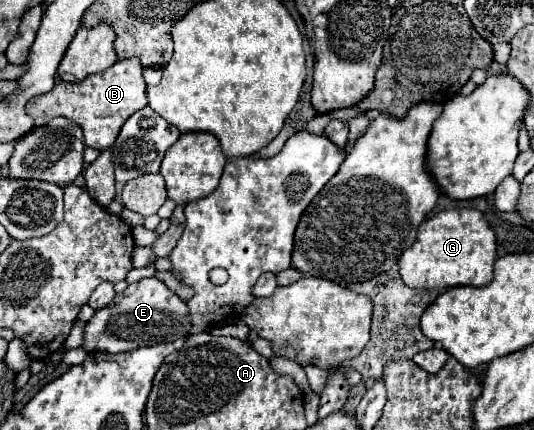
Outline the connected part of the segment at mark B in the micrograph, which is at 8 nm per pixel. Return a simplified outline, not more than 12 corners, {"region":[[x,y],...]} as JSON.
{"region":[[140,59],[116,61],[78,85],[56,81],[28,101],[38,127],[54,117],[84,143],[114,145],[146,105]]}

